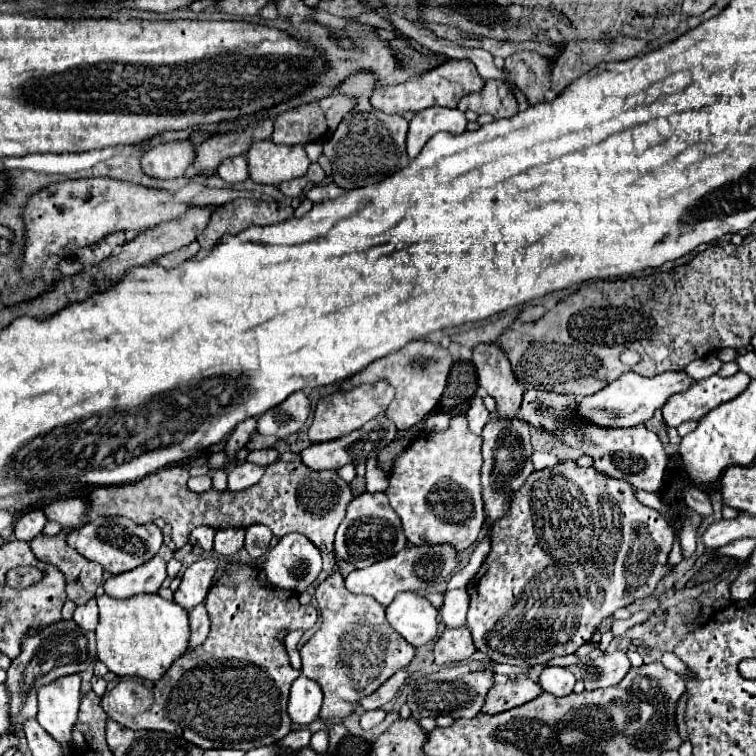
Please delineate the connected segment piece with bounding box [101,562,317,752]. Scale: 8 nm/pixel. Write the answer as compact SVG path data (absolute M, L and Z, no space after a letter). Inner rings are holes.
M227 562L225 574L215 582L215 586L211 586L205 602L211 620L211 632L207 640L199 648L189 650L187 654L177 658L159 682L147 682L147 688L151 688L155 696L155 704L147 712L127 718L123 714L117 714L115 710L109 710L107 696L103 696L103 710L109 714L109 718L125 728L169 732L203 750L235 748L247 752L285 738L293 730L293 722L287 712L289 688L301 672L289 664L285 644L277 640L277 634L281 630L311 630L317 622L317 610L313 606L301 606L297 596L299 594L293 590L273 586L267 580L265 572L253 564Z

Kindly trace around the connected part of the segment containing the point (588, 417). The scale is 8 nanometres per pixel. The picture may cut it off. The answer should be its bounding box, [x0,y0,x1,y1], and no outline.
[571,372,693,428]

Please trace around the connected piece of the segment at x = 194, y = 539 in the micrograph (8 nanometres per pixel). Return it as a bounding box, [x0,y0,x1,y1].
[189,526,215,552]

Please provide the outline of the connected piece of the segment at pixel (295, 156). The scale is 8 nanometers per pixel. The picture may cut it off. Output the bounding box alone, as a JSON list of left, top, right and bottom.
[247,140,309,184]

